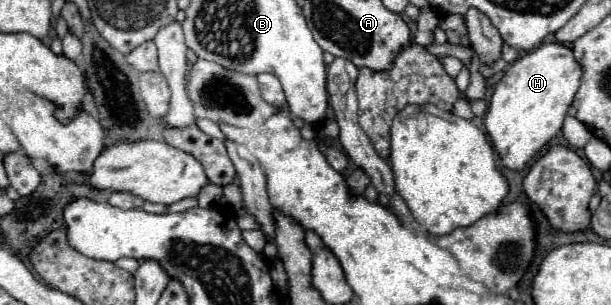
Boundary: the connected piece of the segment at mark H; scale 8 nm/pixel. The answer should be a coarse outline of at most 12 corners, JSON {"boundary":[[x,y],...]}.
{"boundary":[[561,43],[509,65],[485,113],[523,171],[563,125],[581,67]]}

